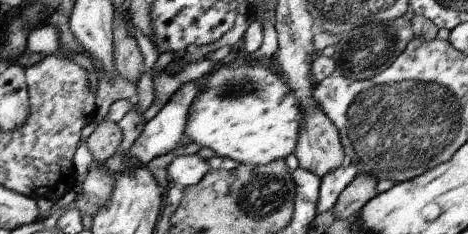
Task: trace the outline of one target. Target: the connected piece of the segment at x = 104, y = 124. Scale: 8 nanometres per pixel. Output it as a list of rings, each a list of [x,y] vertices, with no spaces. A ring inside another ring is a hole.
[[[104,119],[91,132],[86,143],[87,148],[93,155],[93,159],[98,162],[104,162],[115,155],[121,140],[123,140],[123,134],[121,134],[117,123]]]

